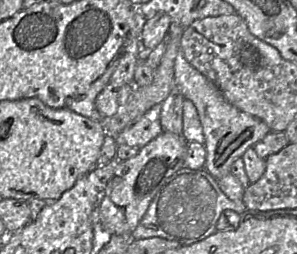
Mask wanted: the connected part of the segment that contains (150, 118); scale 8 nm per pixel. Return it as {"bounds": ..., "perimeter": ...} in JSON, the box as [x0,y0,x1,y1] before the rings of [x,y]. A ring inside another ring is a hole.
{"bounds":[116,105,163,148],"perimeter":[[[162,105],[149,109],[137,122],[121,131],[116,137],[117,145],[125,144],[142,148],[163,132],[160,123]]]}

